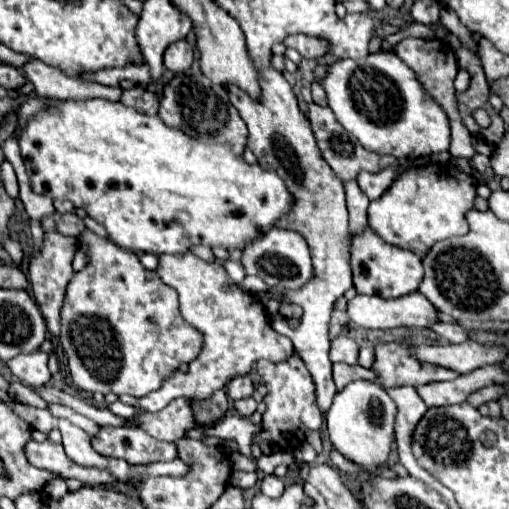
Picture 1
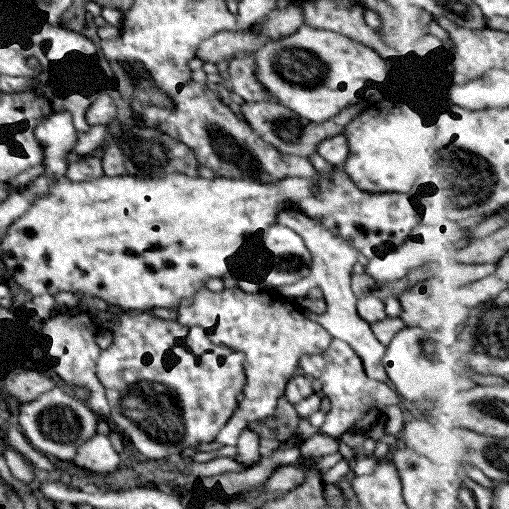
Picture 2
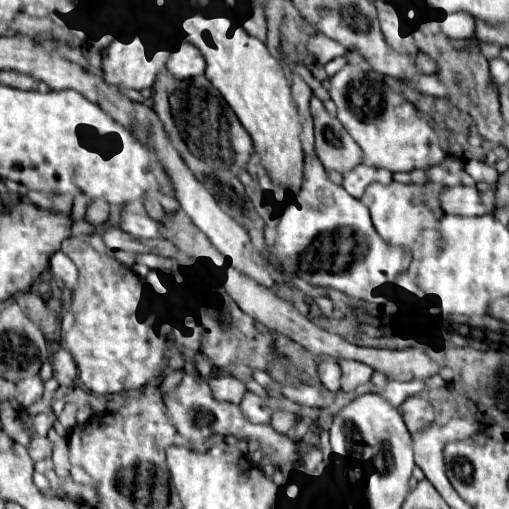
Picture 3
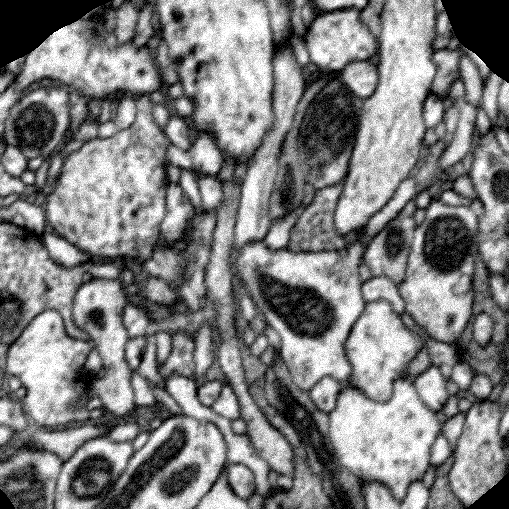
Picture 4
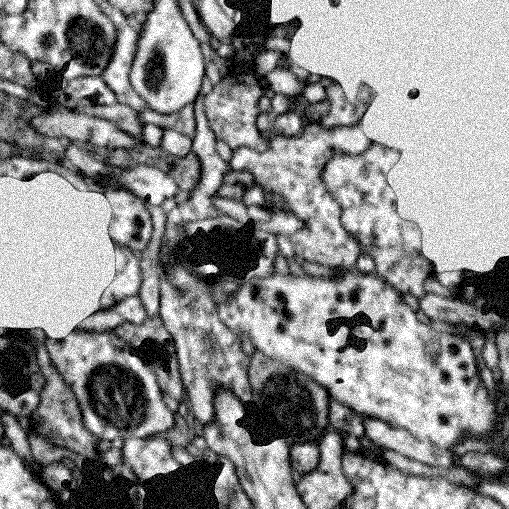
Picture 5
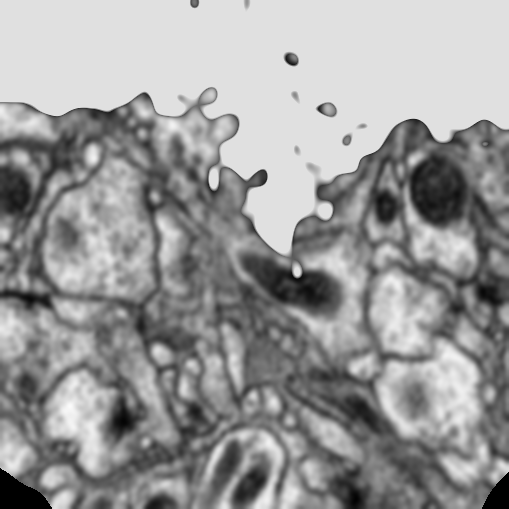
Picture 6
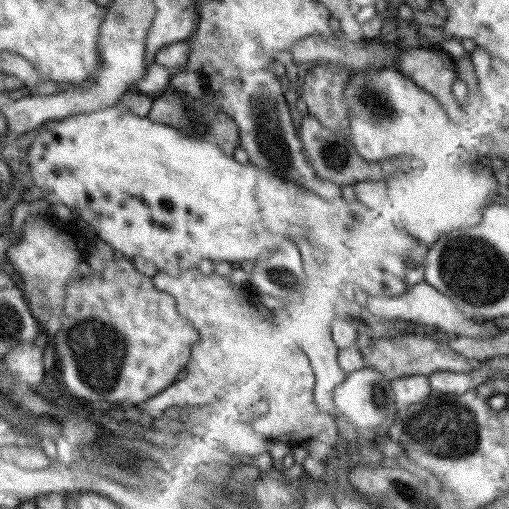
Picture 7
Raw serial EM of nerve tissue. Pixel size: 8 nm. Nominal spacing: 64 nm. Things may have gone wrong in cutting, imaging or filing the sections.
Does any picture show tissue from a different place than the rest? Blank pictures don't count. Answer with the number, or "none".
none

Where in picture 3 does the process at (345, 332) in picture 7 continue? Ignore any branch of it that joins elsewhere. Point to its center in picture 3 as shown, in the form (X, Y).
(355, 375)

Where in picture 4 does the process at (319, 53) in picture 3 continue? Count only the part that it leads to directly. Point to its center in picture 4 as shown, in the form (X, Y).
(463, 186)

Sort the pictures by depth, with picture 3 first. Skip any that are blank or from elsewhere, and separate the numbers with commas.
3, 4, 6, 5, 1, 2, 7

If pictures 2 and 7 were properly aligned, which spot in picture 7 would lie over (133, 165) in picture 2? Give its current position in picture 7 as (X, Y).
(179, 120)

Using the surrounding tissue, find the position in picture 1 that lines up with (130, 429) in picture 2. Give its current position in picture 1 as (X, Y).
(71, 353)

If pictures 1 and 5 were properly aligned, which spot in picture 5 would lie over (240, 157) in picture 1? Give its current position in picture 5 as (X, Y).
(256, 353)

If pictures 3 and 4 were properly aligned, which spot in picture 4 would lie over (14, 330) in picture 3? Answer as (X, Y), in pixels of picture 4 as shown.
(45, 115)

